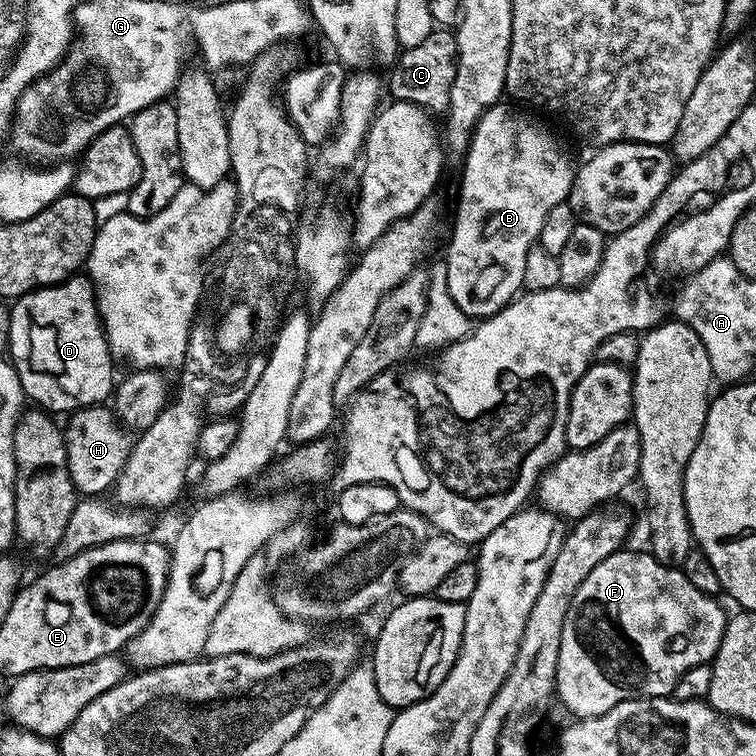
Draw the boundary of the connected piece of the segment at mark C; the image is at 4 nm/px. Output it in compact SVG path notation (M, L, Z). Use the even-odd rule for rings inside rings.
M434 30L430 38L425 38L419 46L405 48L391 65L392 72L386 76L386 88L392 91L392 100L405 100L419 108L428 109L429 113L443 113L448 107L450 86L454 86L456 73L456 37L448 30Z

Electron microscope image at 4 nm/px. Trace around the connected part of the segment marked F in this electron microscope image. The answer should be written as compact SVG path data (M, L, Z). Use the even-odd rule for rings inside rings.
M644 550L643 552L628 551L615 552L610 554L610 558L598 562L598 566L594 566L594 570L590 570L590 574L586 574L582 586L578 586L578 590L572 596L572 601L568 603L566 622L562 626L562 646L558 646L555 695L573 712L573 717L576 718L601 716L606 714L606 710L618 706L618 702L646 700L653 696L669 695L672 687L678 682L678 678L682 678L682 674L686 674L686 670L699 664L707 664L714 659L718 646L722 642L724 628L728 625L728 616L726 611L724 612L723 606L719 604L719 599L716 596L702 594L702 590L698 590L698 586L691 584L690 578L686 578L686 574L679 567L671 568L663 565Z

